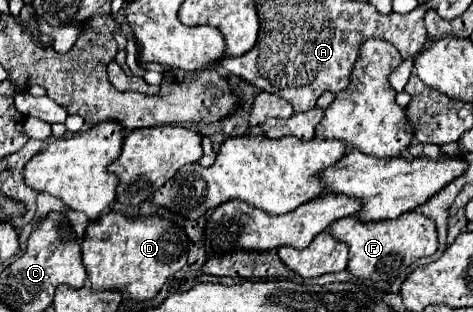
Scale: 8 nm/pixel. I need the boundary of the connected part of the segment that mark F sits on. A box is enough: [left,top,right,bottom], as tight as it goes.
[331,212,439,282]

